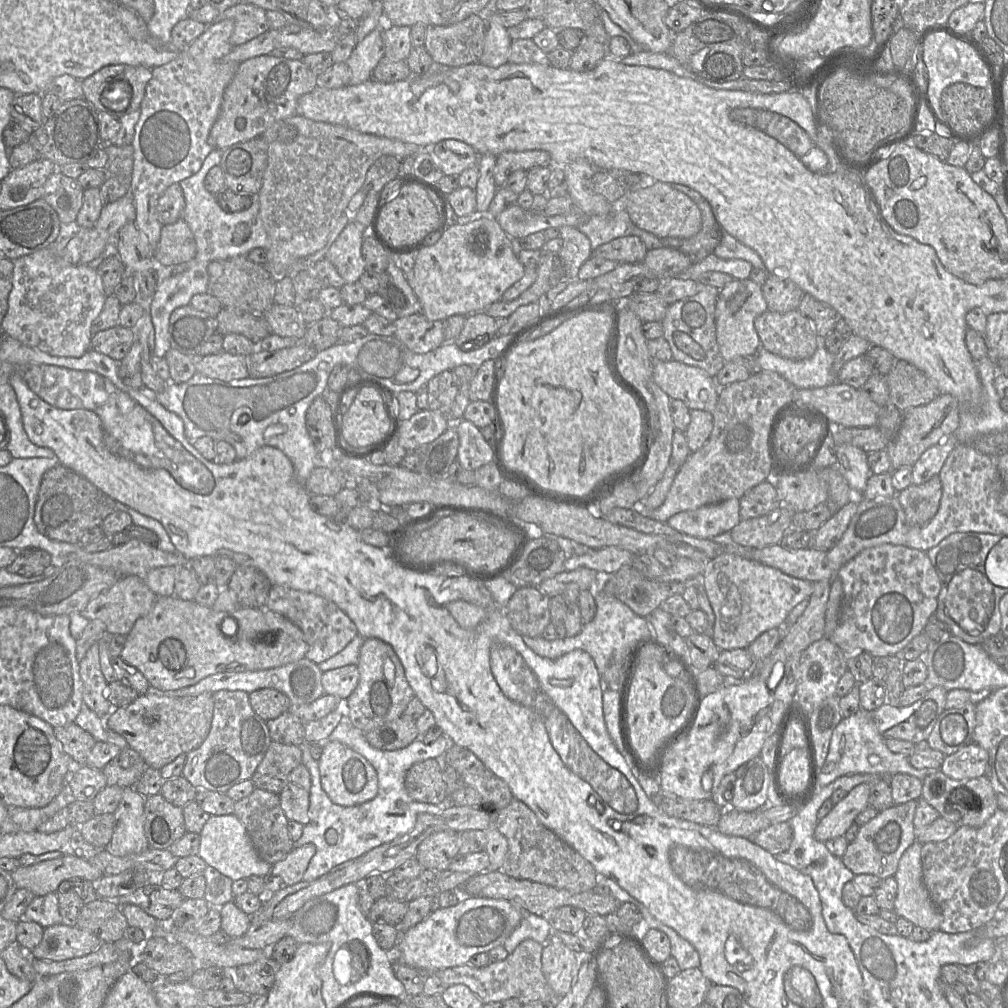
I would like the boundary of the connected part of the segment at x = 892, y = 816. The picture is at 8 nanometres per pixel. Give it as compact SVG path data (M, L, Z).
M917 800L894 804L890 808L879 811L873 819L860 826L855 839L848 843L841 857L844 865L854 875L872 874L882 880L894 876L901 856L916 841L913 825L916 808Z

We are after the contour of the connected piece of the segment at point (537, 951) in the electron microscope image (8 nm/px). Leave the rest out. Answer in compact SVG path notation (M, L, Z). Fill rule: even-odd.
M526 939L515 950L499 962L491 962L484 967L473 967L469 963L439 970L436 975L445 988L455 985L466 985L483 1004L504 1001L510 998L518 999L522 1005L536 1000L557 1000L553 990L548 985L542 972L541 957L543 944Z

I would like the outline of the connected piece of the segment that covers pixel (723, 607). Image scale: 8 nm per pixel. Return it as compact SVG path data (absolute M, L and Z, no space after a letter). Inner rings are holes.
M723 553L705 563L701 576L715 614L712 639L722 650L747 649L762 633L783 628L791 610L809 599L814 584L733 553Z

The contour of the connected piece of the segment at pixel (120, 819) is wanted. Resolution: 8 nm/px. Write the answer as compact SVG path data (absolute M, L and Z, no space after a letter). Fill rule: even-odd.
M135 787L124 788L122 800L114 813L114 832L106 849L114 856L128 856L144 852L149 849L144 831L145 797Z

